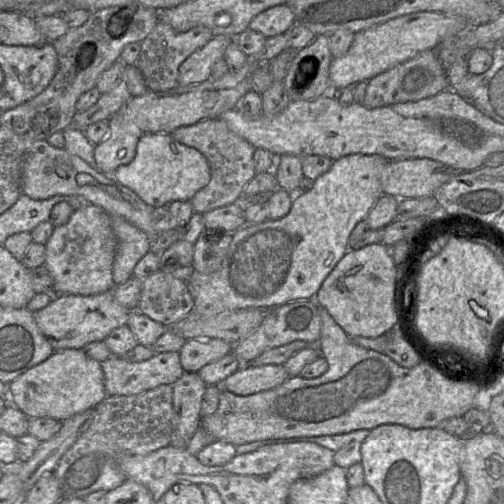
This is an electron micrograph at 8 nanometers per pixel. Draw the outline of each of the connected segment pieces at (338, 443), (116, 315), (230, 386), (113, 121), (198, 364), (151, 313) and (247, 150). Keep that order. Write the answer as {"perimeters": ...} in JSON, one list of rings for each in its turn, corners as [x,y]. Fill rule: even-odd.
{"perimeters":[[[[360,429],[337,435],[259,440],[236,446],[236,452],[237,454],[243,454],[255,451],[268,445],[310,442],[330,449],[334,453],[335,465],[338,465],[346,470],[351,465],[361,462],[361,444],[369,433],[370,430]]],[[[113,291],[91,296],[62,294],[53,298],[45,308],[34,312],[36,323],[55,349],[83,349],[91,342],[103,341],[114,329],[127,324],[132,311],[120,305]]],[[[242,365],[223,383],[222,389],[239,396],[248,396],[273,389],[289,378],[283,365]]],[[[112,116],[107,122],[109,134],[95,145],[94,159],[96,169],[112,176],[119,166],[133,161],[138,141],[144,133],[133,122],[123,121],[120,116]]],[[[190,339],[180,350],[180,362],[185,373],[197,373],[202,367],[220,360],[232,351],[233,346],[221,339]]],[[[158,271],[143,280],[138,311],[170,328],[194,310],[187,283]]],[[[220,118],[199,121],[190,126],[177,128],[171,133],[178,142],[202,153],[210,166],[211,179],[191,199],[194,213],[206,213],[233,204],[243,193],[244,187],[256,175],[253,163],[255,148],[245,139],[232,132]]]]}

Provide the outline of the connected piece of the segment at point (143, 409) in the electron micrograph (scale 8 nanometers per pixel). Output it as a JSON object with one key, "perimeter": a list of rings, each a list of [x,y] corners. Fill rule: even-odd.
{"perimeter":[[[173,385],[130,396],[107,396],[94,408],[94,418],[88,429],[65,452],[54,475],[61,499],[85,498],[92,492],[111,491],[127,481],[116,455],[131,452],[146,455],[170,445],[173,431]]]}

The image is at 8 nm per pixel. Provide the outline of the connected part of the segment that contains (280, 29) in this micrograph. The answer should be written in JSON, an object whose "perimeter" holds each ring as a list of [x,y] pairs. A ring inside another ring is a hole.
{"perimeter":[[[287,4],[276,5],[258,15],[250,22],[248,29],[266,38],[286,33],[295,24],[295,15]]]}

